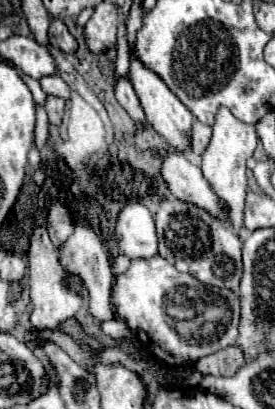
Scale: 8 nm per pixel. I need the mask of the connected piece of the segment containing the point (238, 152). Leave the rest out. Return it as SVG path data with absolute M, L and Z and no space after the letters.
M219 108L215 114L213 136L209 140L207 150L203 152L203 176L209 180L209 184L215 188L221 200L227 202L231 210L231 224L235 230L243 228L243 206L245 206L245 190L247 190L247 160L253 156L253 150L257 148L257 132L255 124L243 124L239 118L235 118L229 108Z

